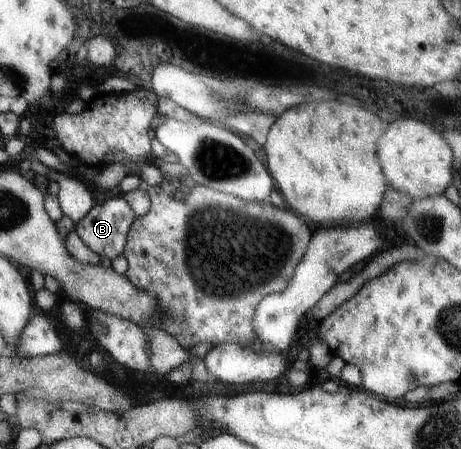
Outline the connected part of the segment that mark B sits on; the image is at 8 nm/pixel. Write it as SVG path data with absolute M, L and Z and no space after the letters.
M121 196L113 197L101 205L93 204L74 230L89 250L112 261L122 254L134 217Z

